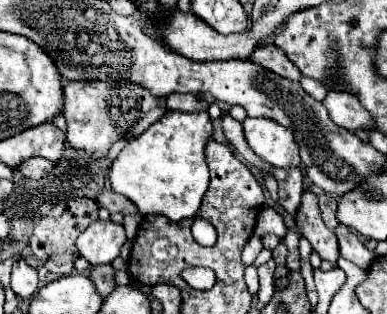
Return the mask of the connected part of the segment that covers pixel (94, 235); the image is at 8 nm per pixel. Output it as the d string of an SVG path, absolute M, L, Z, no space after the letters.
M96 220L76 238L76 248L92 266L98 266L110 264L118 258L124 242L126 232L122 224L112 220Z

